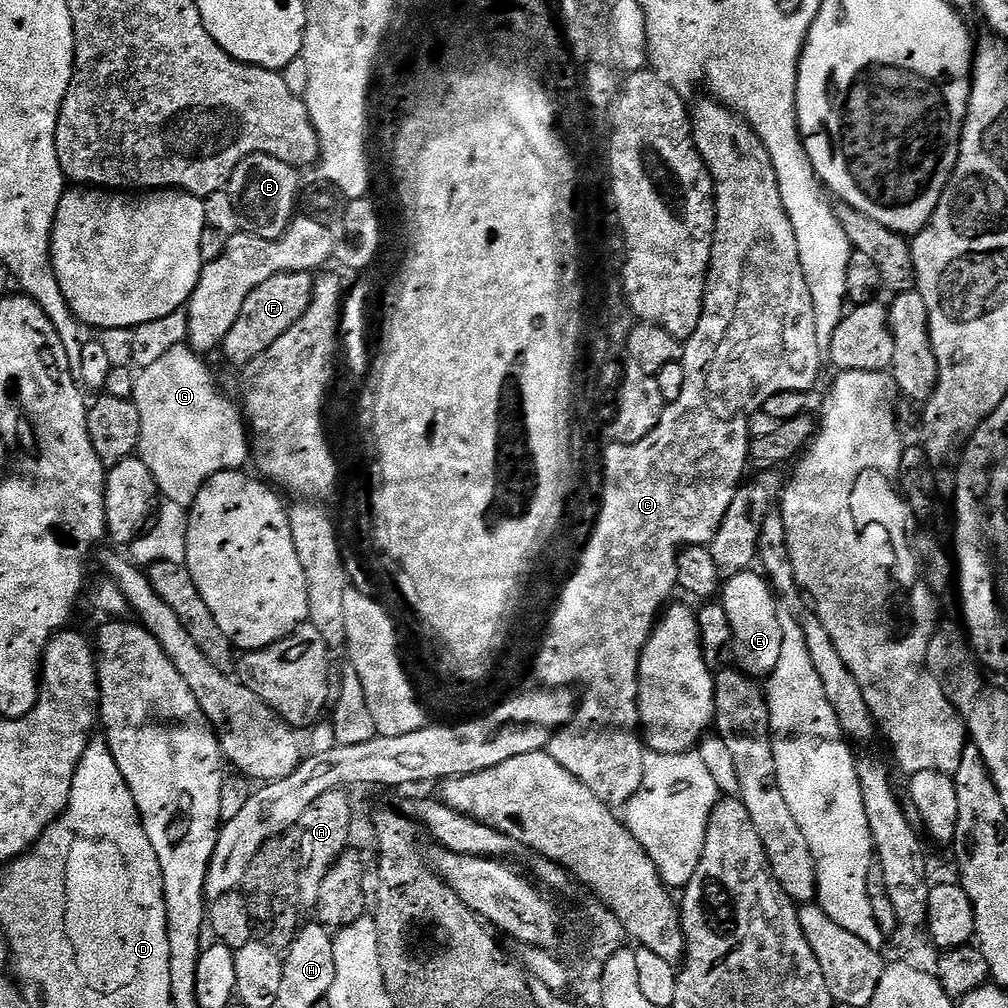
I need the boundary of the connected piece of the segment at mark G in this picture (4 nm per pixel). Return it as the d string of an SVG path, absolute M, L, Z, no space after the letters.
M187 343L171 347L158 362L135 373L131 396L140 423L138 458L146 462L146 470L150 470L154 478L157 493L186 510L191 508L194 498L211 476L243 469L244 463L250 460L250 436L241 411L216 389L207 366L200 360L203 360L201 353L195 352Z

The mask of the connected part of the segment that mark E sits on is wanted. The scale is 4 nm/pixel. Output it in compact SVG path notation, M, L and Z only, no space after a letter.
M756 570L727 577L722 584L722 603L726 610L726 618L730 618L735 667L753 678L771 676L782 654L782 626L778 605L767 579Z

